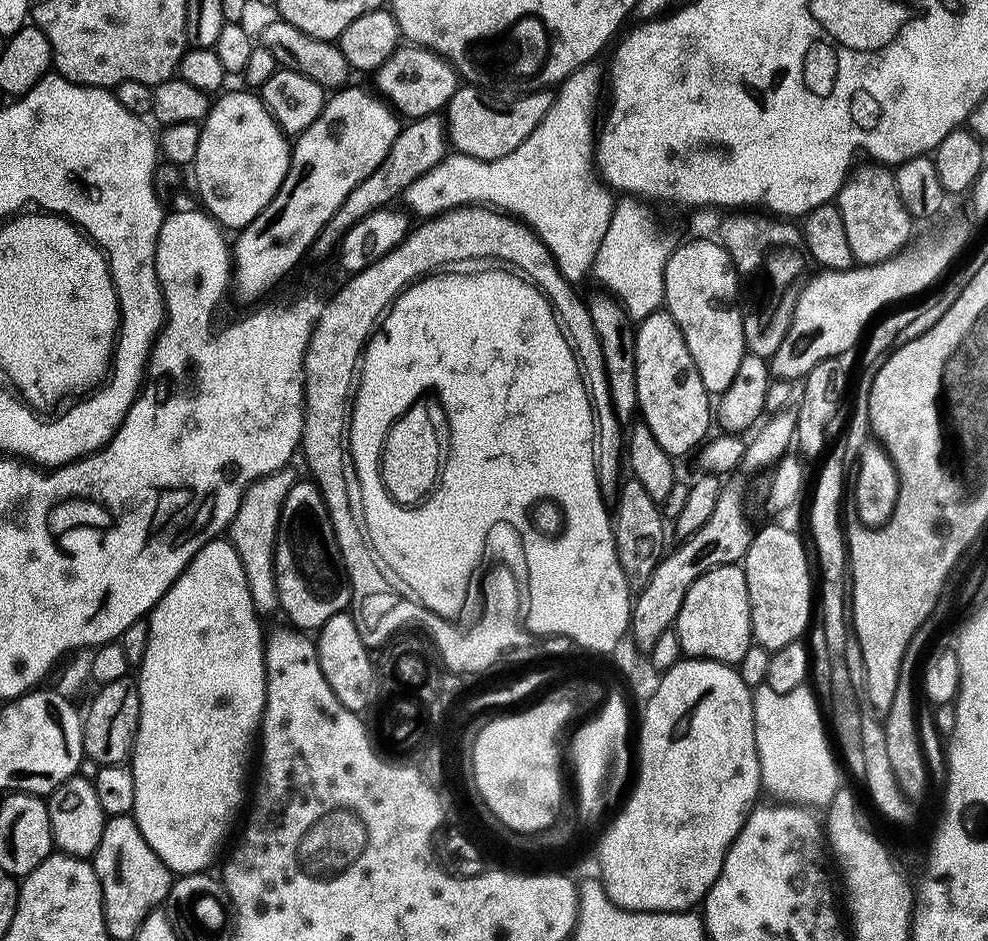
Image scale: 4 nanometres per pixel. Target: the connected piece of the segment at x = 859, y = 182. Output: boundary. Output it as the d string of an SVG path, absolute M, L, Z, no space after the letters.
M875 162L861 163L844 183L838 197L838 207L857 265L881 264L900 255L913 243L914 219L902 202L896 173L891 167Z

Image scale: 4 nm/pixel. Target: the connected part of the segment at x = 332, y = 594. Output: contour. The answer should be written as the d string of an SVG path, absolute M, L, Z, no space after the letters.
M298 482L282 506L282 518L278 522L278 538L274 554L274 570L278 582L279 611L288 615L287 623L305 634L319 633L320 629L336 615L347 613L352 607L352 587L346 574L342 554L338 550L338 538L334 538L334 526L326 510L326 502L311 482Z

